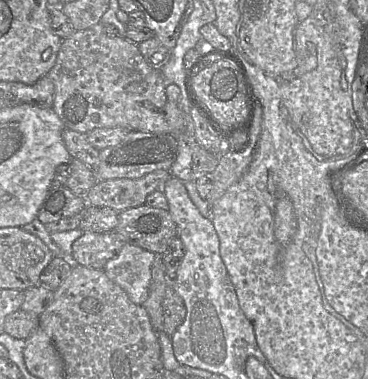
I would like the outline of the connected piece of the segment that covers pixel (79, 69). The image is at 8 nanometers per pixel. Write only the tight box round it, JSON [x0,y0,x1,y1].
[47,23,170,133]

